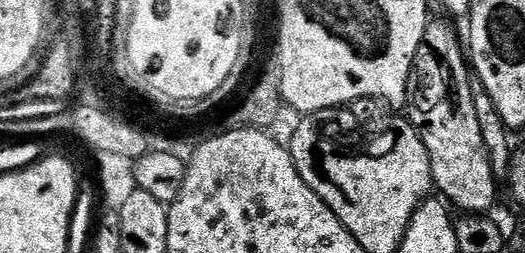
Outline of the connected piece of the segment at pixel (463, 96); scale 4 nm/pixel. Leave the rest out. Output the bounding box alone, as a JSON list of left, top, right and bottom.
[405,22,498,213]

